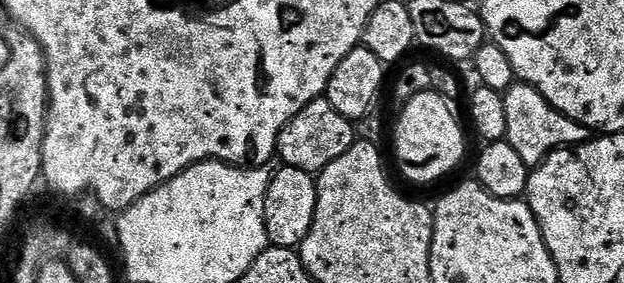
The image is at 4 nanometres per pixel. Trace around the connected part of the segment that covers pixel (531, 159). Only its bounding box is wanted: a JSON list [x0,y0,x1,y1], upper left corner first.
[502,81,589,169]

